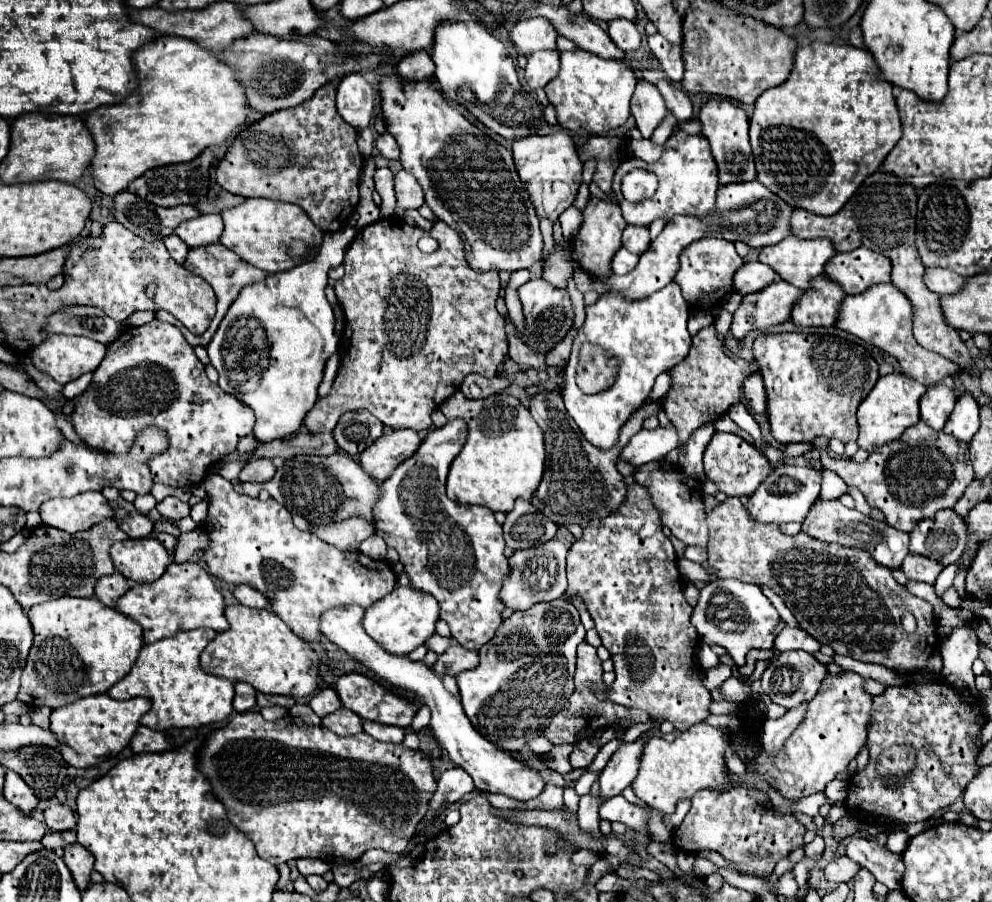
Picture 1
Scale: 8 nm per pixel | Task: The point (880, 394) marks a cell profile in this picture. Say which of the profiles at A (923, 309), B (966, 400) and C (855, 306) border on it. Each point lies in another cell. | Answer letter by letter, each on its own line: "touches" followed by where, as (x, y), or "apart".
A: apart
B: apart
C: touches (913, 379)

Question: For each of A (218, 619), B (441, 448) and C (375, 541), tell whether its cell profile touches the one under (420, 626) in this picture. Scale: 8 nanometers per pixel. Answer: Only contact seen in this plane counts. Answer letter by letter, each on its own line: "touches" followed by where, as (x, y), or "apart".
A: apart
B: touches (431, 594)
C: apart

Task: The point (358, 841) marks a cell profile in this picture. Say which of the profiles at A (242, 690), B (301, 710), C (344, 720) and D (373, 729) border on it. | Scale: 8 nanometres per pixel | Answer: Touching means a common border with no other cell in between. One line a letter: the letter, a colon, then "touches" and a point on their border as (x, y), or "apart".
A: touches (243, 711)
B: touches (304, 721)
C: touches (340, 735)
D: touches (381, 741)

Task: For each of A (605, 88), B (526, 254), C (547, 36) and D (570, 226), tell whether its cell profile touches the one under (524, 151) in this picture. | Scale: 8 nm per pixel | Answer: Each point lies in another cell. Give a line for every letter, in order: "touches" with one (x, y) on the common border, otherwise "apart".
A: touches (566, 130)
B: touches (524, 183)
C: apart
D: touches (563, 211)

